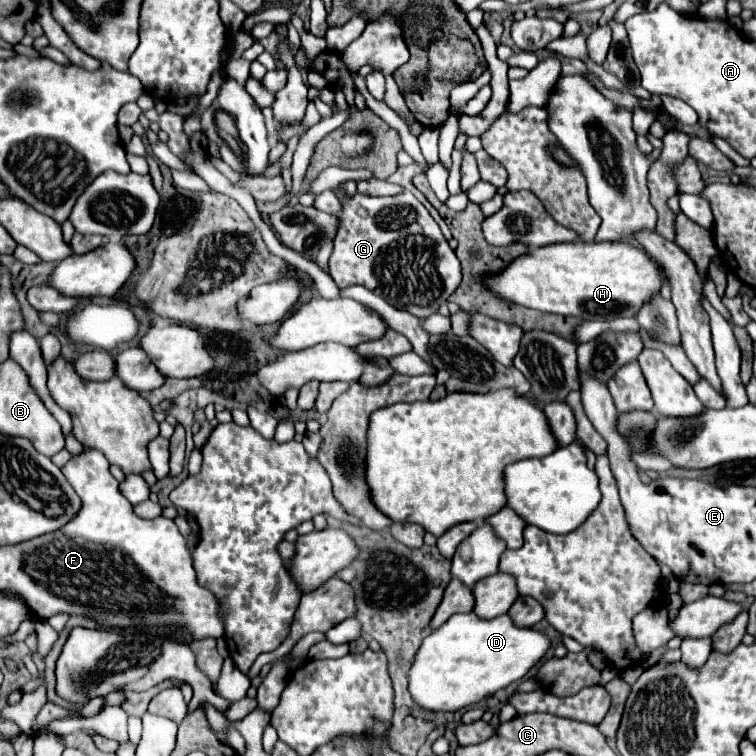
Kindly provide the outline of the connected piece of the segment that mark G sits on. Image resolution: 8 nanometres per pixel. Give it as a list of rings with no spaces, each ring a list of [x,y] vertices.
[[[404,191],[398,197],[366,197],[360,193],[354,193],[352,197],[338,193],[338,197],[344,211],[338,235],[334,237],[334,251],[330,255],[330,276],[337,286],[342,289],[355,284],[363,285],[374,293],[380,293],[390,305],[404,305],[408,313],[420,319],[436,313],[460,285],[462,269],[428,209],[410,191]]]

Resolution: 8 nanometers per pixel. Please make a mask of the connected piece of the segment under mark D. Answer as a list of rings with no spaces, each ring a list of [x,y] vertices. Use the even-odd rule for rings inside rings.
[[[476,613],[452,615],[440,629],[428,635],[418,649],[416,661],[410,669],[410,693],[416,703],[430,711],[458,711],[462,707],[474,705],[510,683],[522,679],[550,649],[550,637],[530,627],[514,625],[510,615],[500,615],[494,619],[480,619]]]

